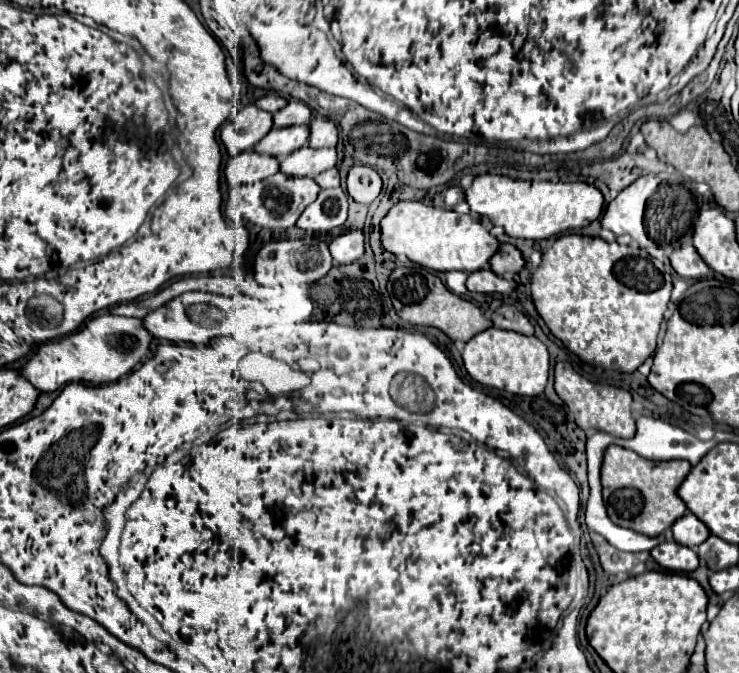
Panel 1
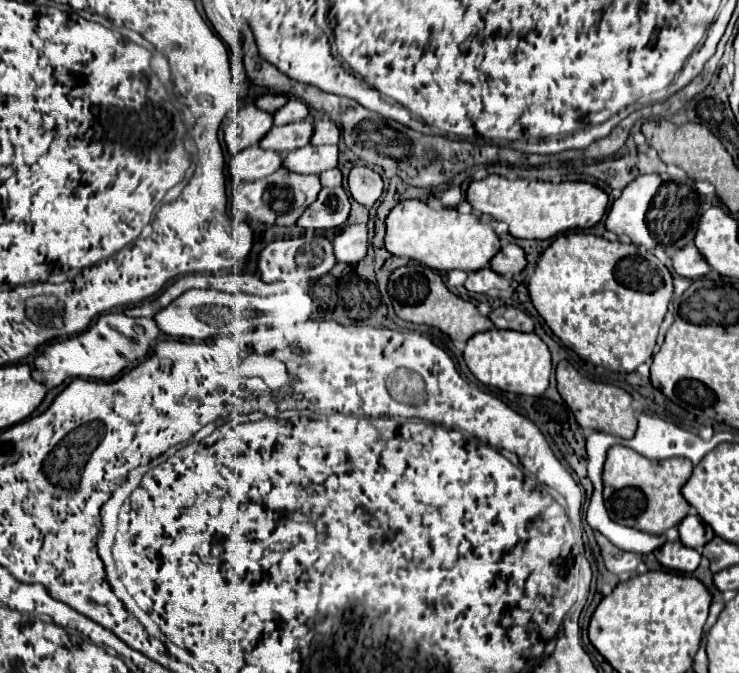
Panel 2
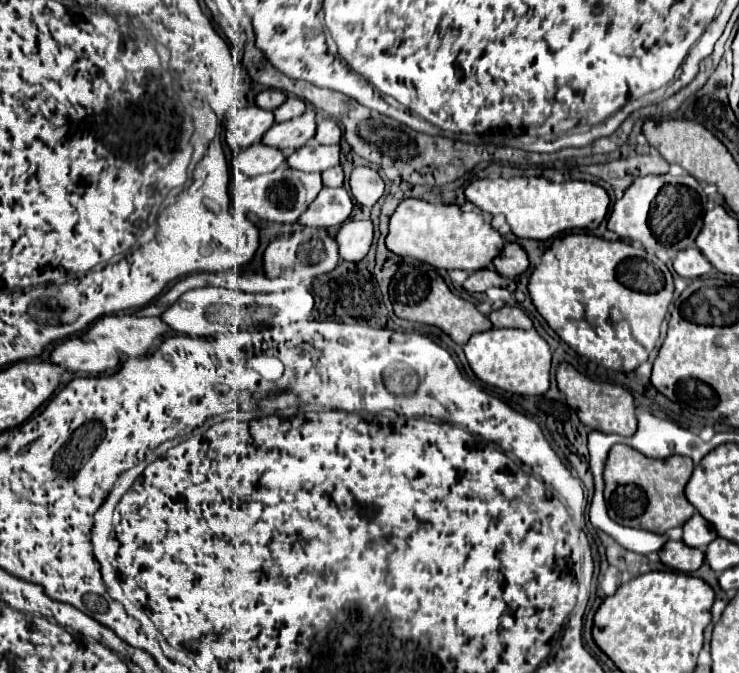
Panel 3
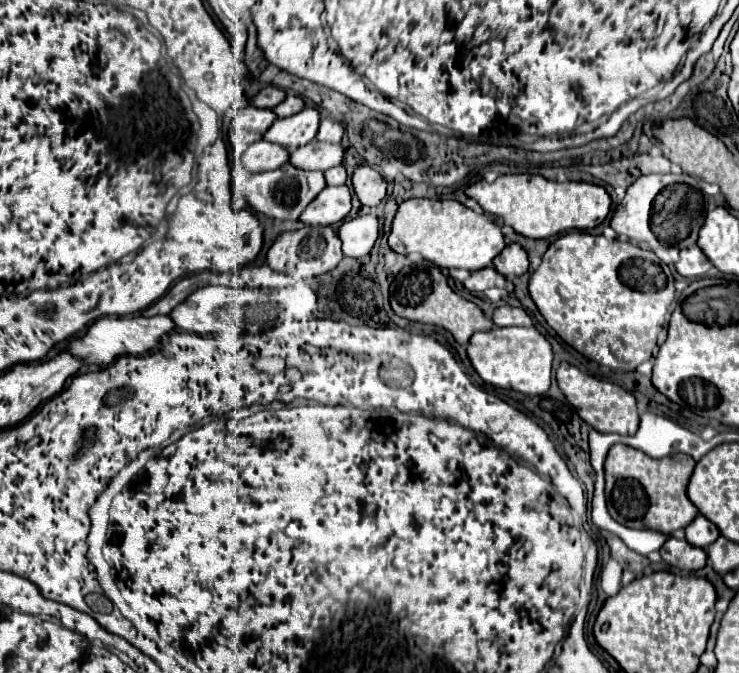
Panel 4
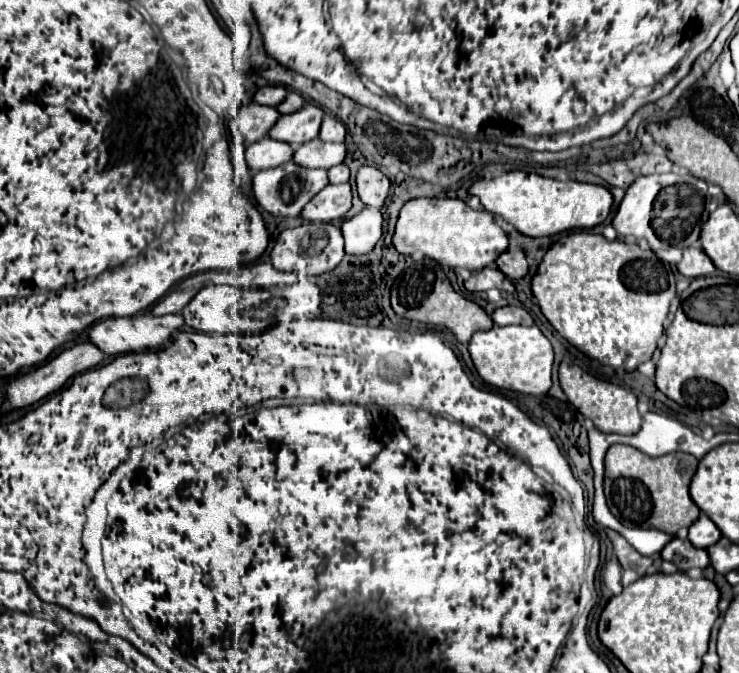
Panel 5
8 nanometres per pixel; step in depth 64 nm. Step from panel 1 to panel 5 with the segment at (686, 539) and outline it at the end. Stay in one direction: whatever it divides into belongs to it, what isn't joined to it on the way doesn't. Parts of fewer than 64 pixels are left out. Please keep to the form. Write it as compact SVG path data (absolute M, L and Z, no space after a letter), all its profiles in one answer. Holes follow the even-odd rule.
M700 514L698 520L690 526L688 540L690 540L696 548L710 548L710 546L716 544L720 538L722 538L722 534L720 534L718 526L716 526L706 514Z

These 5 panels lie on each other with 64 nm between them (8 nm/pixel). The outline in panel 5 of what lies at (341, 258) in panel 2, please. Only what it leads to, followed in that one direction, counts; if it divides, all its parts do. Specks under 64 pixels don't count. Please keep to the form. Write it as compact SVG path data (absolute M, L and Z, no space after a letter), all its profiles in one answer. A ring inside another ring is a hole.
M364 208L350 220L344 220L342 234L346 242L346 254L368 254L382 238L382 226L384 216L376 208Z

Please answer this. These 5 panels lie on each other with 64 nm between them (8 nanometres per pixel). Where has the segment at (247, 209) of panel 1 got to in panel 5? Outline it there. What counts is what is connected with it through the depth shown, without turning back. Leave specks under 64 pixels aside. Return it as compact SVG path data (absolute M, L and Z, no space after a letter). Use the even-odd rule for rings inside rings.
M288 162L278 168L260 170L254 174L252 194L258 206L274 216L300 216L302 208L328 184L328 170L324 168L302 168L296 162Z

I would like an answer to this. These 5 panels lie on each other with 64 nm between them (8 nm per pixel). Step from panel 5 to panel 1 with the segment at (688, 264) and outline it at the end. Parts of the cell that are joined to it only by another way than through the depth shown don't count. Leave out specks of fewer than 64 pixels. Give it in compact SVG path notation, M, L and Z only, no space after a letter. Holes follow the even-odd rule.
M692 244L680 246L670 254L670 262L672 268L676 270L676 274L680 274L682 278L702 278L710 272L710 268L704 264L704 260L700 260L700 254L696 252L696 248L692 248Z

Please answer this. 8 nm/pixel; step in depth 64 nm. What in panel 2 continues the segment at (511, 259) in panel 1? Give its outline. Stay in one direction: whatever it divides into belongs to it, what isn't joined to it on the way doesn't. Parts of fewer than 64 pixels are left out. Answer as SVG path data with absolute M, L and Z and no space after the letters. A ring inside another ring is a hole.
M506 244L502 246L502 250L492 258L490 266L494 272L502 274L502 276L512 276L512 274L520 274L526 268L526 256L524 250L518 244Z

